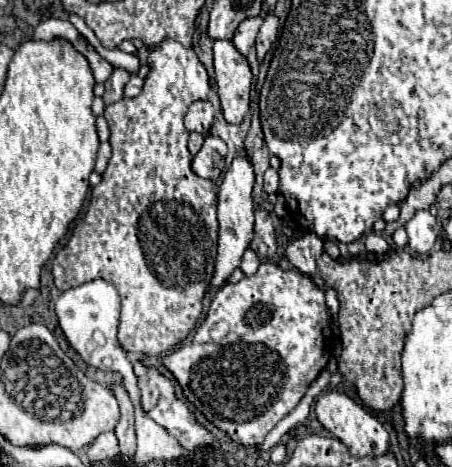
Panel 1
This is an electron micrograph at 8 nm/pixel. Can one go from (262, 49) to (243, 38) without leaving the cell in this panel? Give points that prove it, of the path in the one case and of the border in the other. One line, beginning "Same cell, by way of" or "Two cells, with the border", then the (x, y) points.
Two cells, with the border (255, 47), (255, 42), (260, 27), (262, 26), (264, 15)

